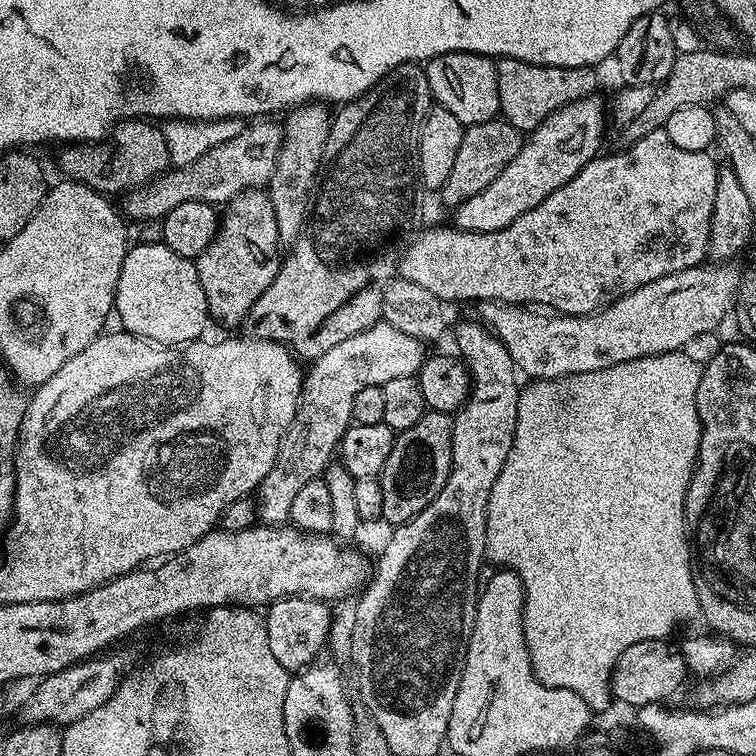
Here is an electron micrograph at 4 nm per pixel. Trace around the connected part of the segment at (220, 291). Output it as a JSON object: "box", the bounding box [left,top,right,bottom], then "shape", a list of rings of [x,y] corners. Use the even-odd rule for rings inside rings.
{"box":[194,188,282,325],"shape":[[[251,188],[223,205],[215,238],[194,261],[198,270],[198,282],[202,282],[202,294],[206,294],[209,317],[215,323],[217,320],[220,324],[239,325],[243,321],[250,306],[254,306],[254,302],[258,302],[258,298],[262,298],[266,286],[270,286],[270,282],[274,282],[274,278],[280,273],[282,263],[280,247],[282,247],[282,241],[279,236],[278,222],[275,221],[272,197],[267,191]]]}

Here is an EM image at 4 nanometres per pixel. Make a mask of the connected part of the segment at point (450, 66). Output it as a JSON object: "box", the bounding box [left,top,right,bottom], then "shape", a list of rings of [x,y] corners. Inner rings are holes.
{"box":[426,52,500,126],"shape":[[[447,52],[427,61],[426,71],[433,101],[450,110],[460,124],[467,126],[497,119],[500,111],[498,78],[495,63],[489,57],[473,52]]]}

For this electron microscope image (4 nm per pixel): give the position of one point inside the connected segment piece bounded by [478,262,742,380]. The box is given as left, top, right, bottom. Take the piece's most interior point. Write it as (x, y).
(662, 316)

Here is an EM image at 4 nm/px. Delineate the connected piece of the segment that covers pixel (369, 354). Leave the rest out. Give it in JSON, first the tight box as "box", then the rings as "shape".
{"box":[256,322,426,523],"shape":[[[381,322],[346,338],[346,342],[338,342],[338,346],[326,350],[326,354],[317,358],[309,367],[312,369],[307,369],[304,386],[300,390],[300,402],[296,405],[296,413],[290,426],[280,440],[280,449],[274,466],[270,466],[270,472],[266,474],[256,492],[257,515],[263,523],[285,523],[290,518],[291,503],[294,502],[298,490],[302,490],[306,482],[323,477],[325,468],[333,463],[334,453],[340,447],[344,431],[350,427],[354,394],[358,394],[358,390],[366,390],[366,386],[375,384],[383,386],[386,382],[390,382],[390,378],[416,376],[426,359],[424,348],[426,348],[425,341],[410,337],[394,326]]]}

